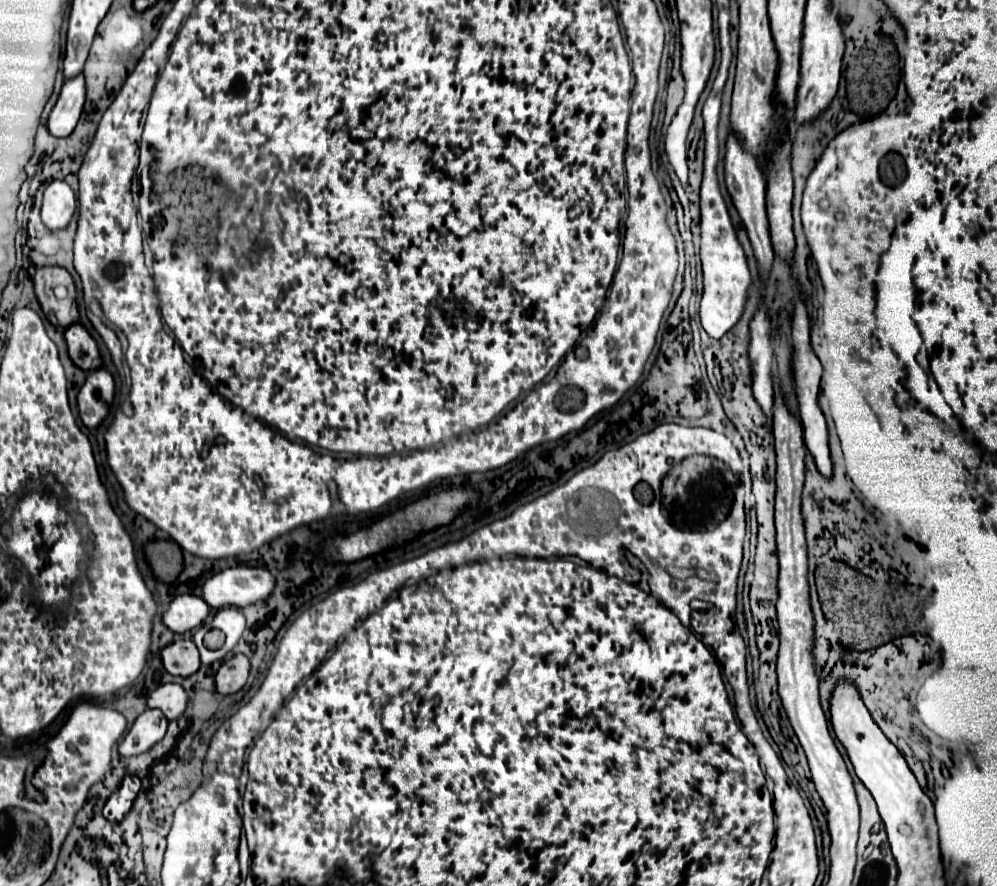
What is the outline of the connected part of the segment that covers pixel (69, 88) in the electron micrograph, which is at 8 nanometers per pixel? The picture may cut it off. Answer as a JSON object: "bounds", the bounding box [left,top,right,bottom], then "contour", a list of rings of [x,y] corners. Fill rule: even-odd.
{"bounds":[47,74,85,138],"contour":[[[79,74],[77,78],[67,80],[63,84],[59,100],[47,120],[49,132],[57,138],[69,136],[81,116],[83,104],[85,104],[85,80],[83,80],[83,74]]]}

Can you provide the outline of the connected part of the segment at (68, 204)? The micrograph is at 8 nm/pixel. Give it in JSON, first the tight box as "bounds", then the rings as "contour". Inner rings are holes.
{"bounds":[41,180,77,230],"contour":[[[53,180],[43,194],[41,218],[49,230],[65,230],[77,210],[77,198],[67,182]]]}

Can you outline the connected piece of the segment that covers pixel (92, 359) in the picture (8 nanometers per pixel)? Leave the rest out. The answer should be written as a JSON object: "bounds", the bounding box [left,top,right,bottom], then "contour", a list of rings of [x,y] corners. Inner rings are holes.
{"bounds":[65,324,103,370],"contour":[[[73,324],[71,328],[65,330],[65,340],[69,346],[69,356],[71,360],[81,368],[81,370],[97,370],[101,368],[103,360],[97,348],[97,342],[91,338],[87,328],[83,324]]]}

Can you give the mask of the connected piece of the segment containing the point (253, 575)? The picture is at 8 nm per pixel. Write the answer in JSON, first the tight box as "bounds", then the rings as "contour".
{"bounds":[203,565,275,608],"contour":[[[238,565],[227,568],[203,586],[203,600],[215,608],[245,608],[265,600],[275,590],[275,576],[262,567]]]}

